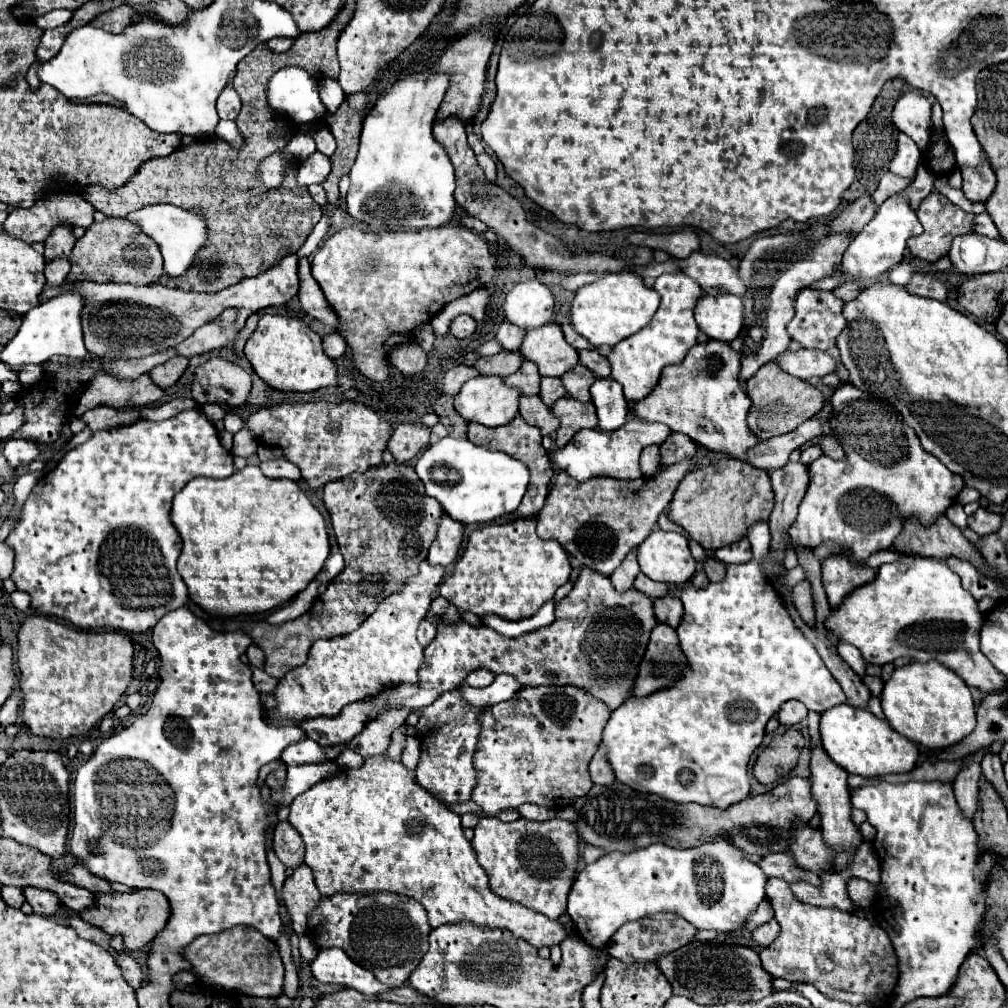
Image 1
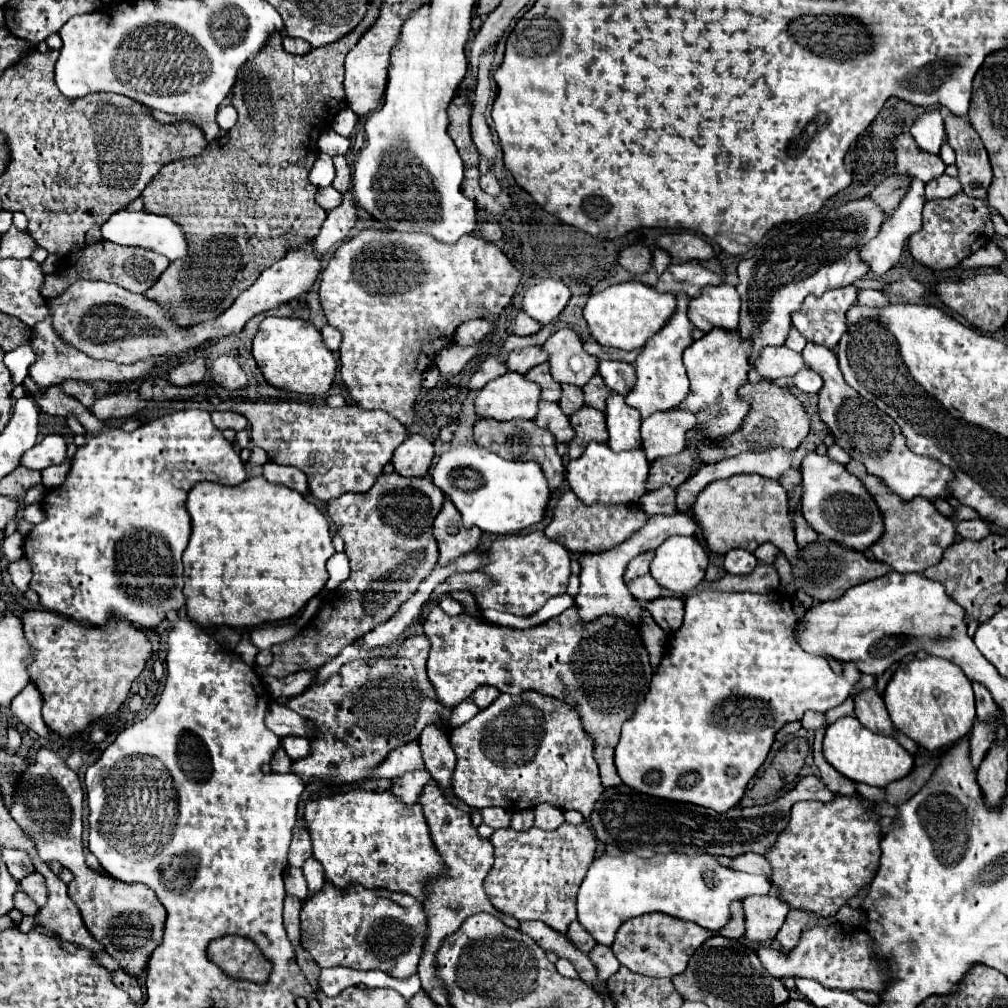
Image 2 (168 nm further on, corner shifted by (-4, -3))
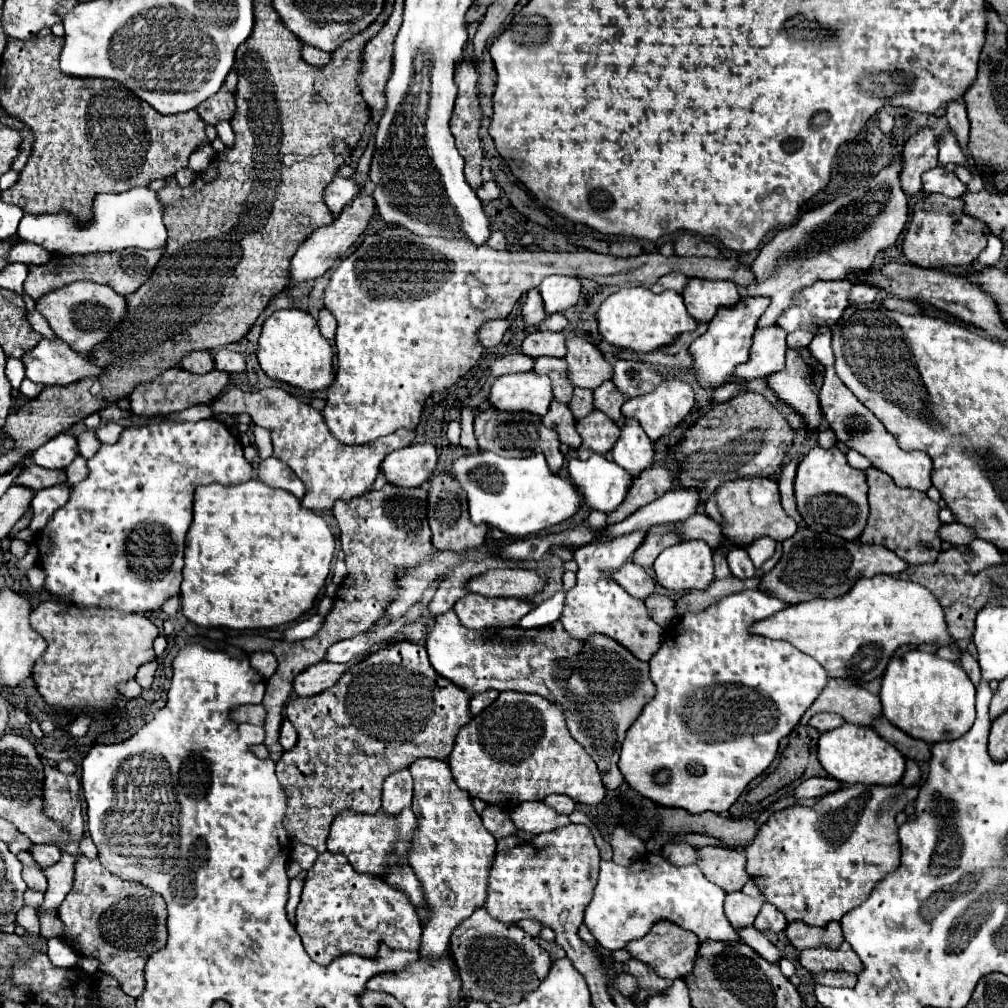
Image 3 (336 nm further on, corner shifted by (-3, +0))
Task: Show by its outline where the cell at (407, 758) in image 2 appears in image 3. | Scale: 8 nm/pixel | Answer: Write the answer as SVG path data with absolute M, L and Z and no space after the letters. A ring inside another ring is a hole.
M422 758L416 760L410 766L412 778L414 778L414 800L412 810L416 814L416 830L412 838L412 846L408 850L408 862L414 868L418 880L424 886L424 896L428 900L428 906L432 910L432 916L428 924L424 924L422 932L422 946L420 956L444 956L448 950L448 940L454 932L454 928L470 916L476 908L484 906L486 902L486 886L488 886L488 874L490 874L490 860L496 852L496 840L494 836L484 828L478 812L472 806L472 798L468 792L462 792L450 772L448 762L434 760L434 758Z

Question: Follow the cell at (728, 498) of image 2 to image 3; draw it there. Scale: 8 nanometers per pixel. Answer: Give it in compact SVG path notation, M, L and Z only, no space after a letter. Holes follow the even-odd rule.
M738 478L724 482L722 488L704 504L704 512L722 526L722 532L728 540L740 546L746 546L762 536L770 536L776 542L782 542L794 536L794 532L798 530L798 524L784 512L780 504L778 484L768 478Z

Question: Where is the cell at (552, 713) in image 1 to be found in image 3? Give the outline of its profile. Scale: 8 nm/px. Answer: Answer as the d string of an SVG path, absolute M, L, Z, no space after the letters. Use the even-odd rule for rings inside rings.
M502 692L486 710L474 716L470 724L460 728L448 764L456 784L462 790L466 790L472 798L484 800L486 804L500 806L504 812L512 812L526 800L544 800L550 794L566 794L574 802L594 806L606 792L594 760L570 736L560 708L536 694Z

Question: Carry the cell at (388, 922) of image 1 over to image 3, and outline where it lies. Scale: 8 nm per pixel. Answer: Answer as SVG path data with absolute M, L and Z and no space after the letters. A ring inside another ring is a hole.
M326 850L318 854L314 868L306 872L302 898L296 908L296 932L314 962L330 964L342 954L374 958L380 944L418 950L422 924L404 892L388 886L378 876L356 872L346 856Z

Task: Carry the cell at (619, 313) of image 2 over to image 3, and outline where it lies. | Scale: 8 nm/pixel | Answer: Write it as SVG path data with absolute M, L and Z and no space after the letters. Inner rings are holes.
M630 286L620 288L616 294L608 296L598 310L598 328L606 342L628 348L634 352L654 352L672 344L678 334L694 332L698 322L686 312L684 300L674 290L666 290L662 294L654 294L644 286Z

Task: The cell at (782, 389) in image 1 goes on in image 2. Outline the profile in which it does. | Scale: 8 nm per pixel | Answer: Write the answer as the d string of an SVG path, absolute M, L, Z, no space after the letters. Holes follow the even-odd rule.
M761 379L757 383L745 383L739 389L739 395L751 403L751 413L747 415L745 423L735 431L731 437L725 437L721 443L713 443L711 451L699 451L699 459L703 463L715 463L725 457L739 455L751 449L769 449L783 445L785 449L797 449L797 445L807 437L811 421L803 407L803 403L787 389L779 387L769 379Z

